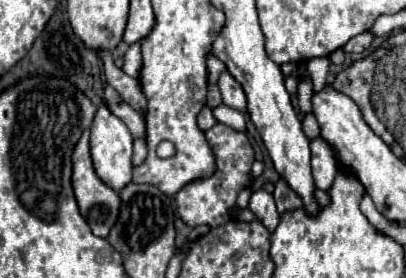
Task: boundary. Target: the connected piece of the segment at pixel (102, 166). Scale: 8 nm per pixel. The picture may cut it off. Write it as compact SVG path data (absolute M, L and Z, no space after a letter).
M100 105L90 129L90 153L96 175L114 191L122 191L132 181L132 135L122 119L118 119L106 105Z

